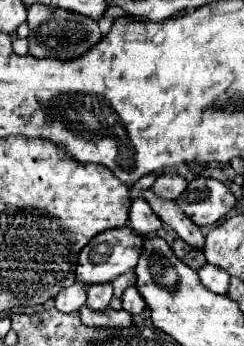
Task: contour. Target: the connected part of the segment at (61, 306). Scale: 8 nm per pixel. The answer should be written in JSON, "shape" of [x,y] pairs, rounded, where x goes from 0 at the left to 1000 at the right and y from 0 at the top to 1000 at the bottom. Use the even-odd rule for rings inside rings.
{"shape":[[[303,815],[295,827],[246,838],[246,850],[221,861],[221,890],[262,908],[320,902],[344,884],[344,861],[352,861],[352,827]]]}

